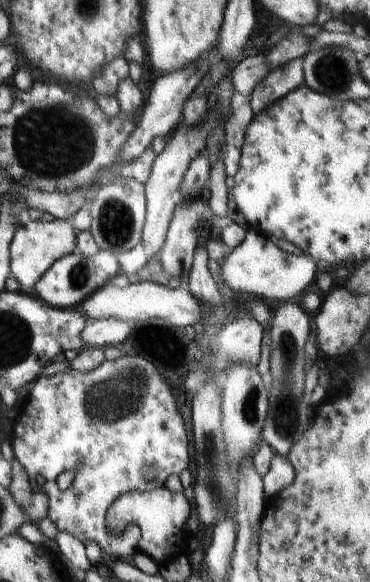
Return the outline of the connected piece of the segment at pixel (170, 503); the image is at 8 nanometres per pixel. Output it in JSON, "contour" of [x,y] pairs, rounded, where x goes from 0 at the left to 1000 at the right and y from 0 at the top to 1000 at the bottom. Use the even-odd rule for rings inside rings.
{"contour":[[[446,837],[422,838],[408,845],[354,844],[332,847],[305,869],[289,876],[289,911],[300,921],[327,921],[349,900],[376,904],[381,924],[376,924],[378,947],[414,959],[435,969],[468,952],[497,952],[505,943],[505,931],[524,924],[530,918],[511,919],[500,911],[505,890],[516,883],[511,859],[495,844],[473,849],[457,845]]]}

